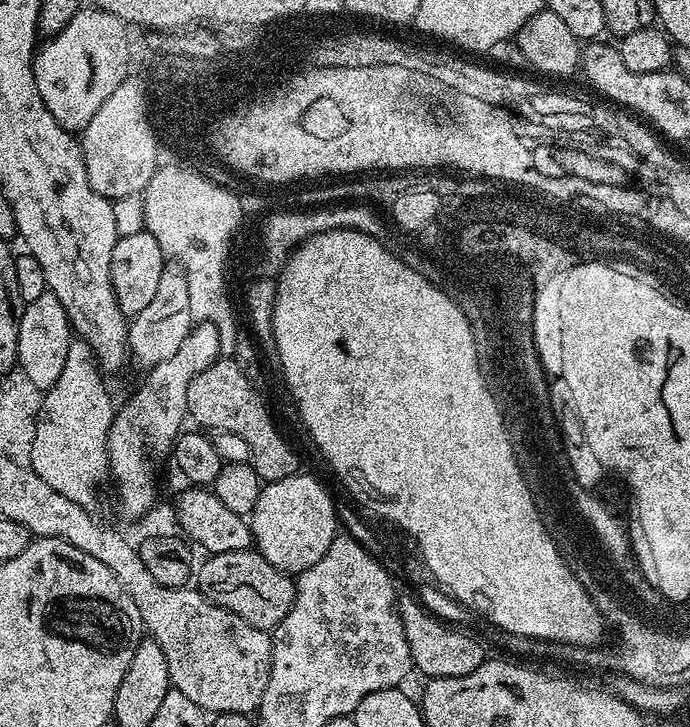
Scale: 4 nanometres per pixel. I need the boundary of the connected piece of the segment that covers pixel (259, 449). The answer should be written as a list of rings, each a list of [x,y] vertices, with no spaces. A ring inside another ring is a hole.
[[[218,359],[209,368],[197,372],[186,390],[188,416],[196,419],[201,429],[219,430],[238,434],[250,446],[251,466],[260,475],[261,481],[281,480],[301,471],[300,460],[278,425],[272,421],[264,400],[257,389],[246,380],[245,375],[227,359]]]

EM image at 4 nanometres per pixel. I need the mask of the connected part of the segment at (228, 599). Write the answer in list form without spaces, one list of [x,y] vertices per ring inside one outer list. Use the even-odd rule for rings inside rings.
[[[218,552],[207,559],[198,568],[198,588],[211,604],[238,614],[238,618],[250,626],[265,630],[278,627],[282,618],[290,614],[290,606],[296,597],[296,581],[289,573],[270,566],[260,552]]]

